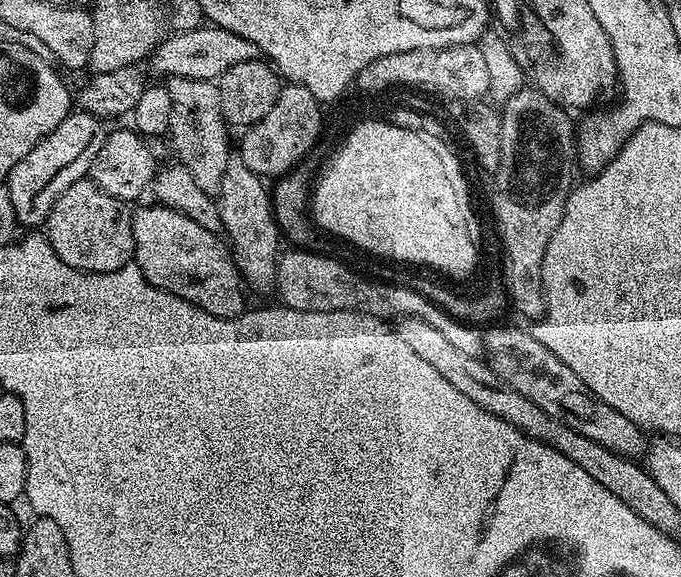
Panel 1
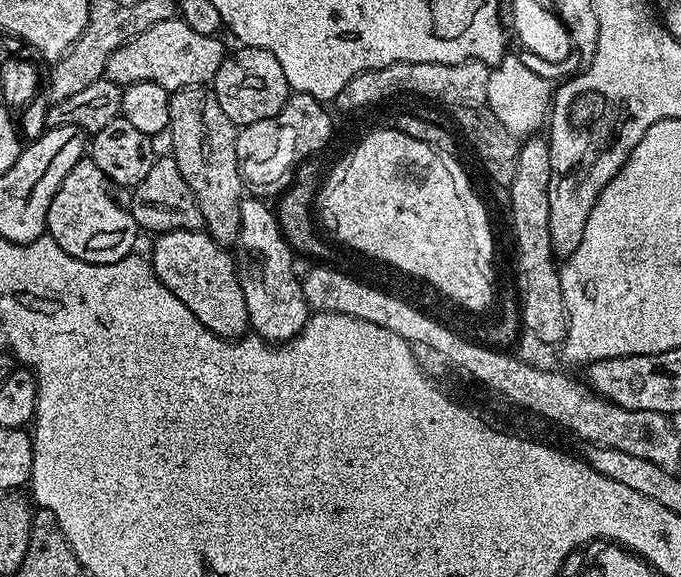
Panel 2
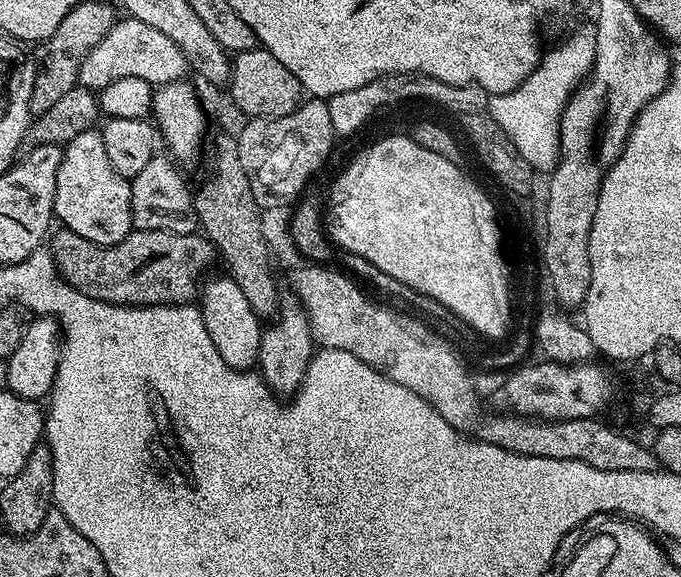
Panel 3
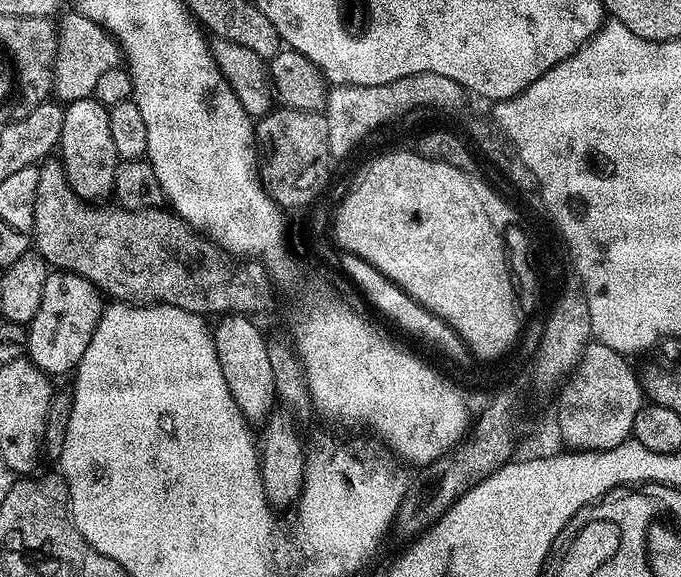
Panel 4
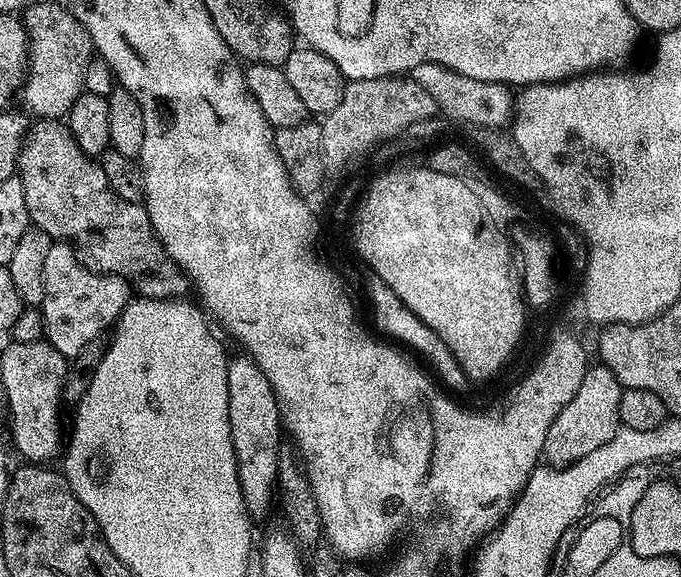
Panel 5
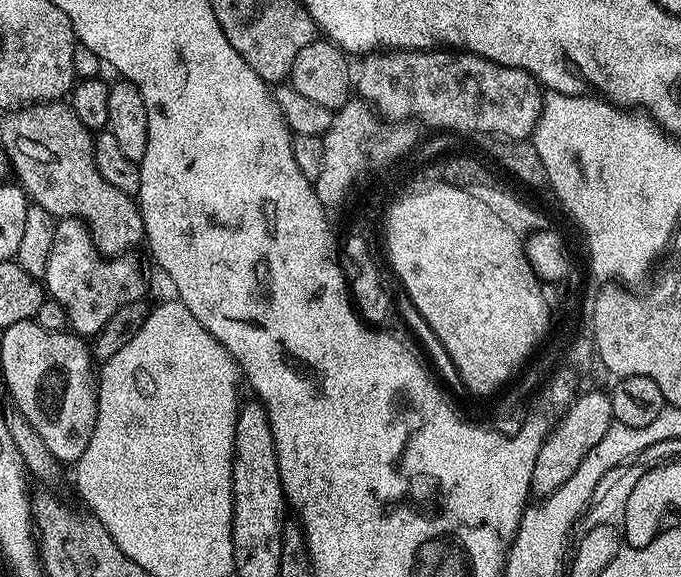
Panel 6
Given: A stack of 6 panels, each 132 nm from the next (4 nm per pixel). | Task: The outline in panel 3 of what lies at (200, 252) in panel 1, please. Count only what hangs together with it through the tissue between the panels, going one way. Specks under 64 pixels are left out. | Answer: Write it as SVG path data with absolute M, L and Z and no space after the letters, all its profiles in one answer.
M227 274L221 276L214 280L207 279L198 294L198 307L202 322L206 322L206 334L210 334L210 342L214 342L226 366L241 370L255 369L260 359L262 321L254 314L254 310L250 310L250 302L246 302L242 286L238 286L238 282L234 282Z

